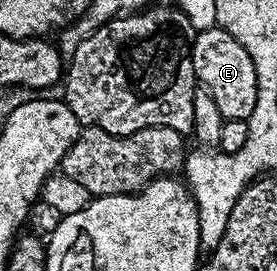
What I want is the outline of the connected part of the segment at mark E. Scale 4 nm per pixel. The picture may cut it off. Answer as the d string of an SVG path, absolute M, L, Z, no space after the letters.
M219 27L196 33L192 37L191 47L193 49L193 73L197 75L198 85L209 91L211 98L215 100L215 106L219 106L222 121L248 121L251 110L255 110L257 83L255 82L255 66L247 54L247 50L243 50L243 46L238 40L231 38L231 34L227 34Z

